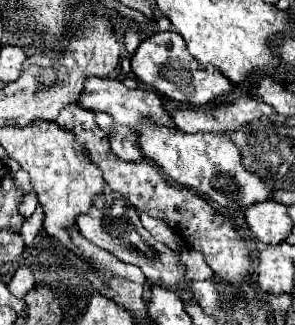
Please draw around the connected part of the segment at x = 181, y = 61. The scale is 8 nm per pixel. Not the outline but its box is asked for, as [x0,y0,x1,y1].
[130,30,232,108]

